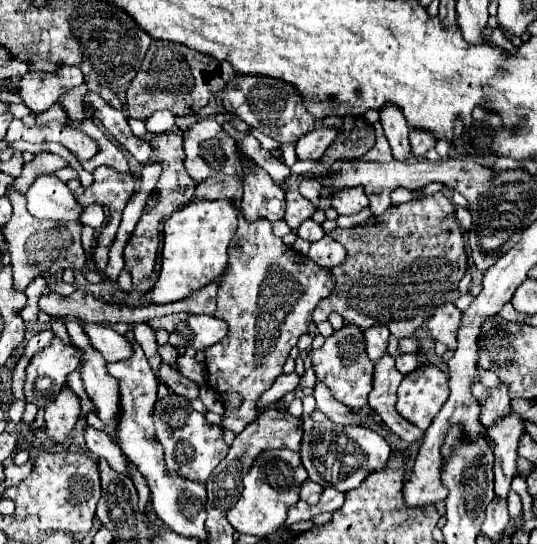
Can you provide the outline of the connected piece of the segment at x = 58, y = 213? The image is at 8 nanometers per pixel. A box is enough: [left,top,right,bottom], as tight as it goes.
[26,174,84,220]

